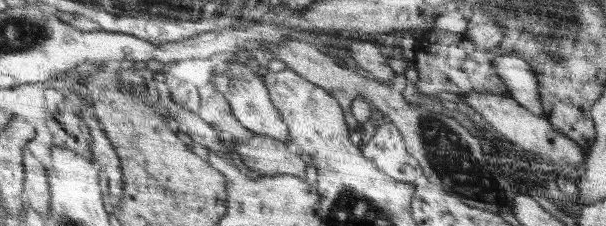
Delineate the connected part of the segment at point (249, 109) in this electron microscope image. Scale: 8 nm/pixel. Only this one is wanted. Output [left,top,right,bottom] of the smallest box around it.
[212,60,291,143]

